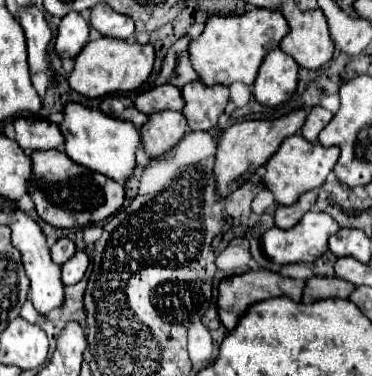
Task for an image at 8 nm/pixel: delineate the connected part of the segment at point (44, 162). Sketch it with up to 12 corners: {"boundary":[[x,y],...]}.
{"boundary":[[37,151],[31,197],[49,225],[101,223],[121,209],[123,183]]}

